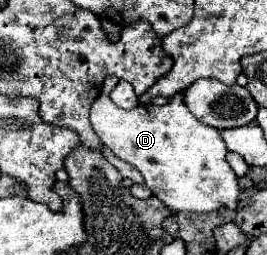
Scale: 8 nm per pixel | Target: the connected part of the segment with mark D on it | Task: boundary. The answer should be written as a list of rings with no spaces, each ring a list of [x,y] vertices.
[[[176,92],[168,104],[156,106],[156,104],[140,104],[132,110],[118,108],[110,96],[100,94],[90,110],[90,122],[94,132],[100,136],[104,146],[112,150],[120,160],[136,166],[140,174],[146,180],[146,186],[152,190],[156,198],[160,198],[172,212],[212,212],[220,208],[236,210],[238,208],[238,176],[226,162],[226,146],[220,138],[220,132],[212,126],[202,124],[194,118],[194,114],[186,108],[184,92]]]

